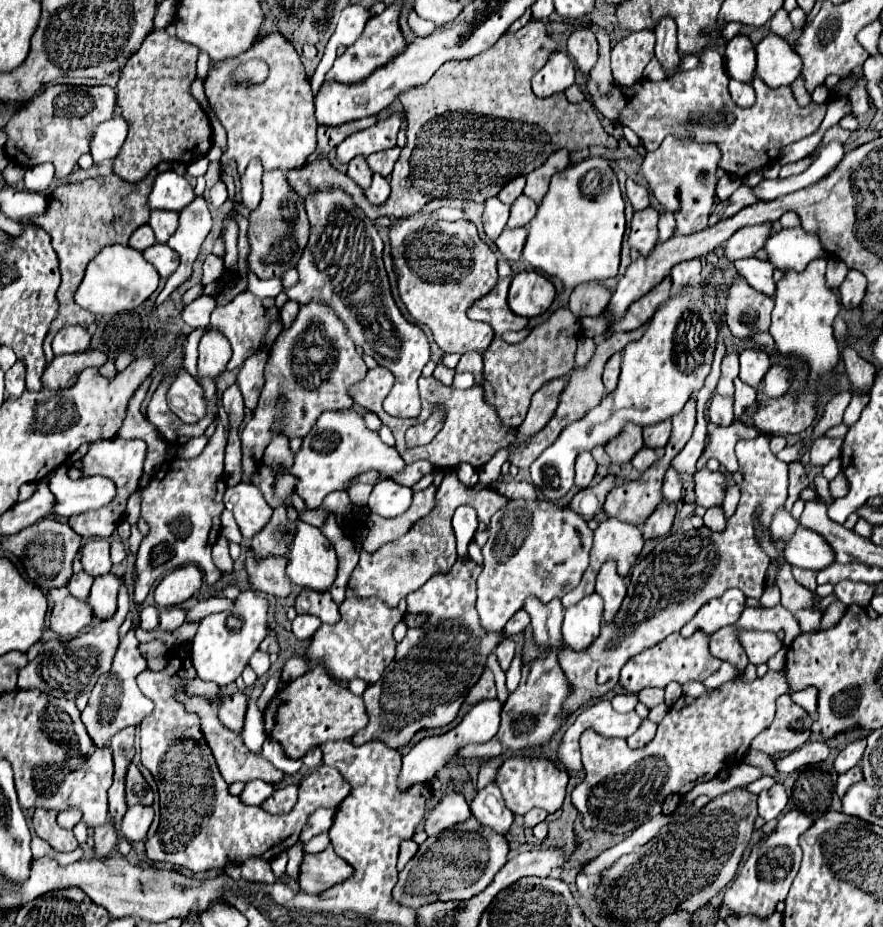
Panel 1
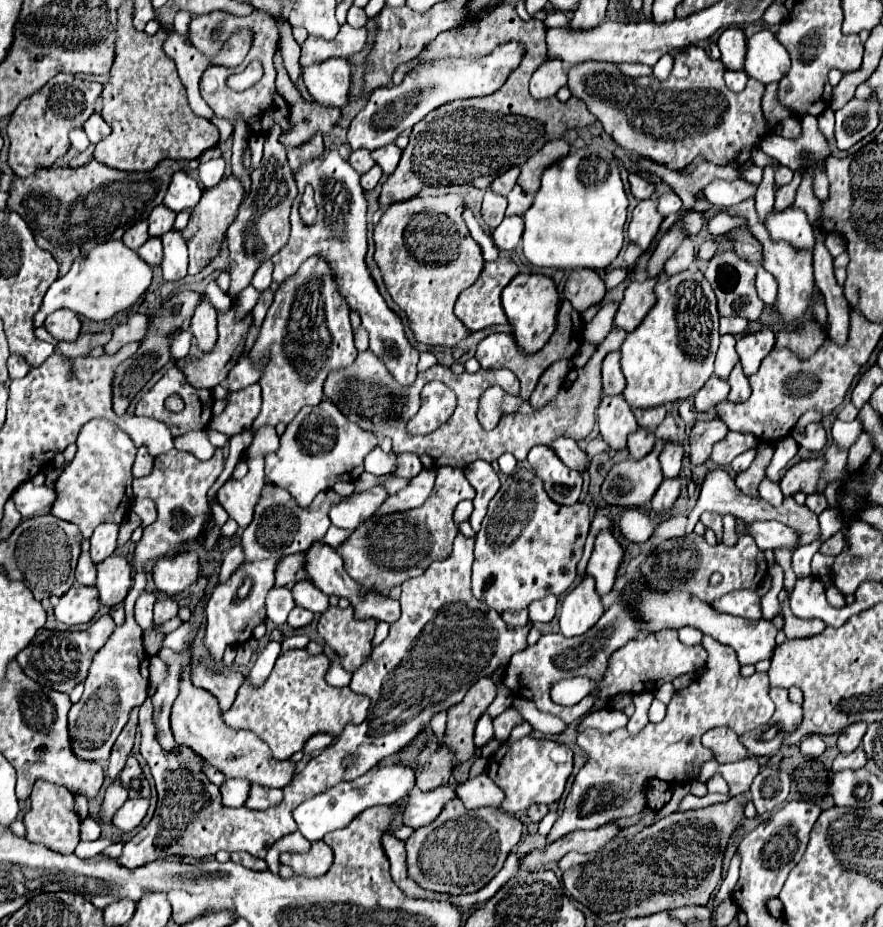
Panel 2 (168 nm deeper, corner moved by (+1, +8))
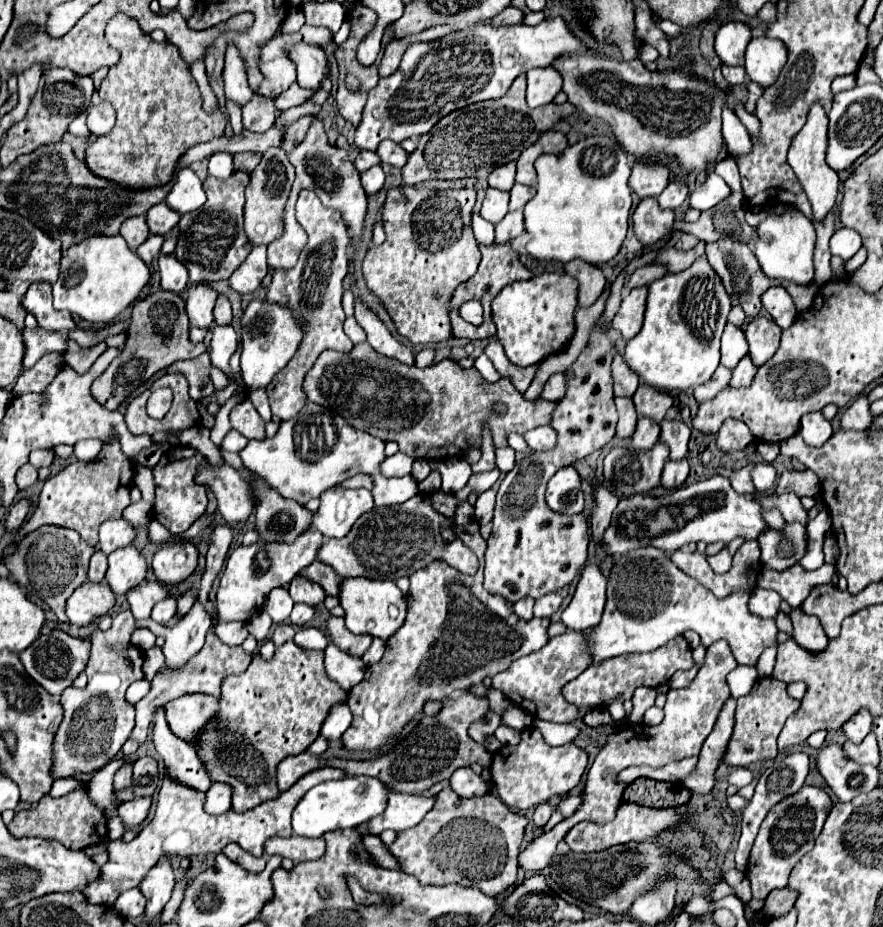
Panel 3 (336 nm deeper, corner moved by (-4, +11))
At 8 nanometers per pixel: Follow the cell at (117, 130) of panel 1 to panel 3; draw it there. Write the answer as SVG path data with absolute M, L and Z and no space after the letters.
M101 102L93 108L89 108L87 126L95 136L105 136L107 132L111 132L111 128L115 126L115 112L113 112L111 104Z

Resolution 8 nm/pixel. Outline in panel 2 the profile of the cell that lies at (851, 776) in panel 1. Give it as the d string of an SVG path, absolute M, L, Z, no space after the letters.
M858 747L854 753L850 753L850 755L838 755L836 759L834 759L834 765L832 765L832 769L834 771L842 771L842 769L860 769L860 767L864 767L866 765L866 753L864 753L864 749L862 747Z

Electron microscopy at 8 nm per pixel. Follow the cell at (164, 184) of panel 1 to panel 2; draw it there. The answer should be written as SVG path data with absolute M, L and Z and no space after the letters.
M178 171L170 181L168 193L164 197L164 205L170 207L174 213L180 213L184 209L194 209L198 205L200 195L202 191L198 183L186 171Z

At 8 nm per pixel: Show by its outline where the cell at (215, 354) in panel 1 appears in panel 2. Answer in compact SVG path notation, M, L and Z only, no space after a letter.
M202 299L192 315L190 331L194 333L196 343L202 351L210 351L210 347L214 347L214 343L218 339L216 317L218 317L218 311L212 307L212 303L208 299Z

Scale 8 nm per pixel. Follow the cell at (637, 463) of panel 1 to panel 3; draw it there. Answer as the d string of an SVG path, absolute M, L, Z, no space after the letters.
M639 418L637 430L631 436L633 448L639 452L647 452L647 450L651 450L651 446L657 444L657 440L659 440L659 424L655 424L653 420L647 420L647 418Z

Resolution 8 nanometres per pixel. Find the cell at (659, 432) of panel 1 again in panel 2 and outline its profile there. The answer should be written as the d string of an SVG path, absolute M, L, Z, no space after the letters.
M650 407L650 409L632 409L638 425L646 431L654 431L666 417L664 407Z

